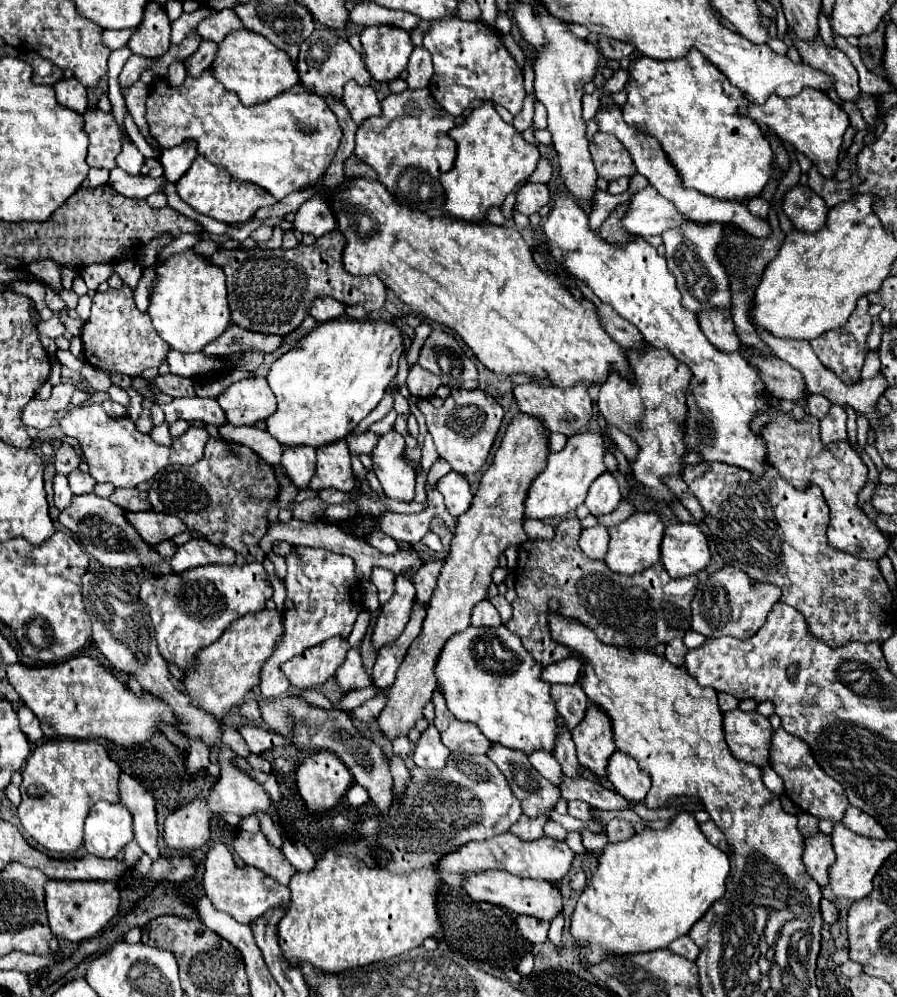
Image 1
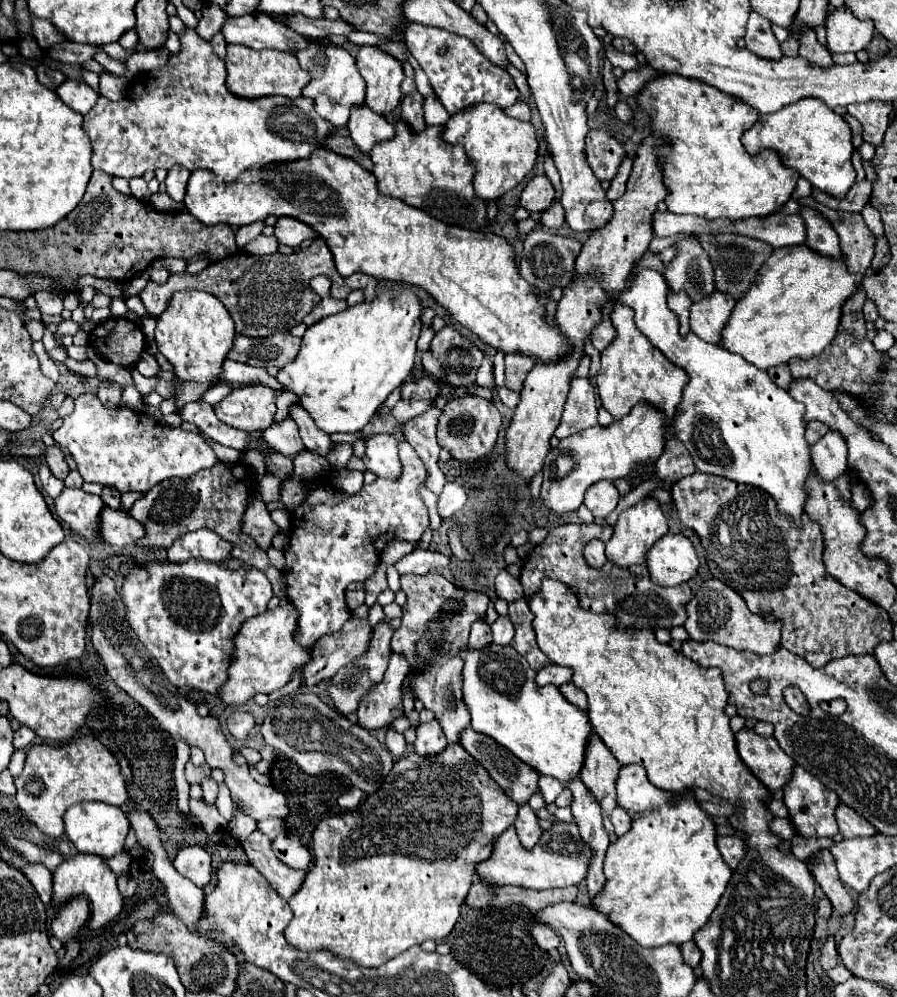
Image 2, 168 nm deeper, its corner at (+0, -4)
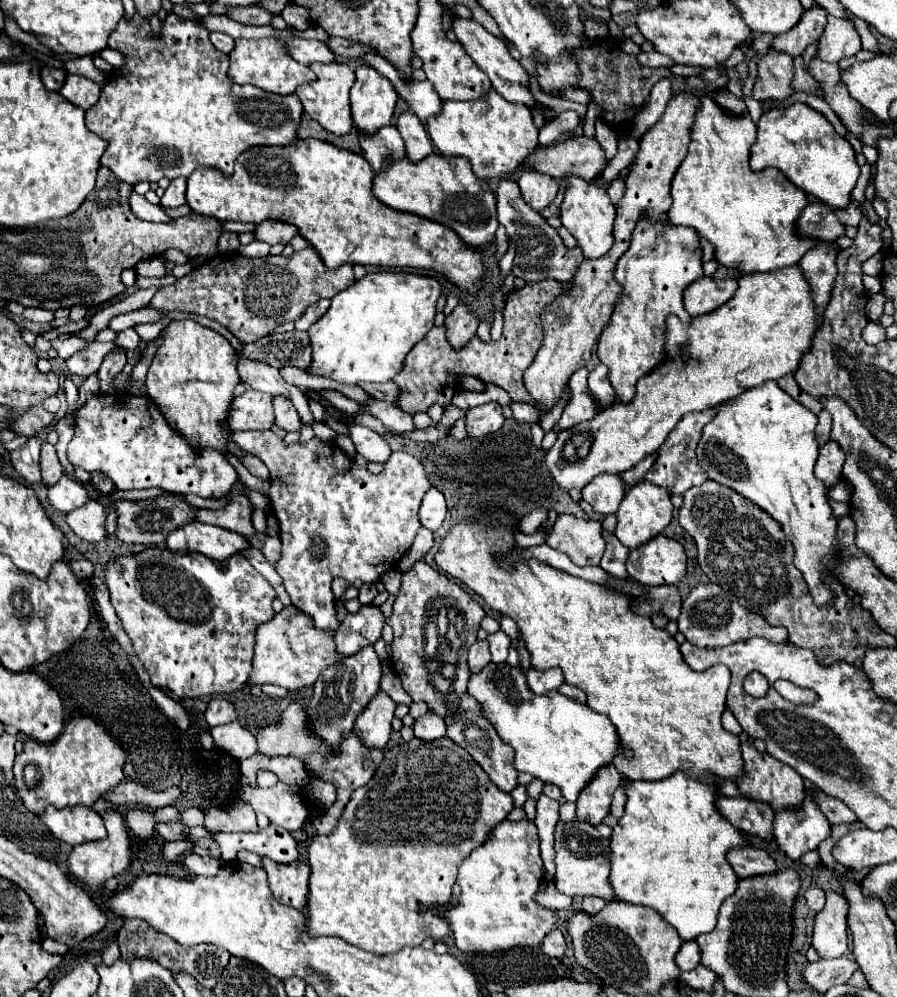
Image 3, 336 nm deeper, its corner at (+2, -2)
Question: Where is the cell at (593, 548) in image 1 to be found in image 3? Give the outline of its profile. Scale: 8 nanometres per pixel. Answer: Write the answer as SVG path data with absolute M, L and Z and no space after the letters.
M568 513L558 515L546 543L556 551L566 553L578 567L600 565L606 549L600 521L580 519Z

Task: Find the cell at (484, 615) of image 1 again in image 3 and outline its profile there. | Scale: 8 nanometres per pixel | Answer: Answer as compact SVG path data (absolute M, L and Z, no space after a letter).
M476 641L472 647L468 647L468 667L472 673L482 671L490 663L490 651L486 641Z

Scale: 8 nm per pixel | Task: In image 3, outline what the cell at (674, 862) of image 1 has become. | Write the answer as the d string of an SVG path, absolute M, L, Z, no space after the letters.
M676 771L664 781L632 781L626 795L628 807L610 837L610 883L614 893L626 903L656 909L684 941L692 941L702 933L710 933L716 925L722 901L738 887L738 875L730 867L726 853L750 845L746 835L718 813L716 787L702 779L692 779L684 771Z

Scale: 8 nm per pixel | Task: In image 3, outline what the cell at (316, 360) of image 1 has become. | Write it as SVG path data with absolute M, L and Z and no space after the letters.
M370 271L348 289L340 291L332 297L332 305L326 315L316 321L308 333L312 343L312 367L308 373L326 375L336 379L338 383L358 385L362 381L370 383L384 383L392 381L394 375L402 369L404 357L408 351L426 337L426 333L434 327L436 315L436 301L442 295L442 285L436 277L430 275L416 275L408 271Z

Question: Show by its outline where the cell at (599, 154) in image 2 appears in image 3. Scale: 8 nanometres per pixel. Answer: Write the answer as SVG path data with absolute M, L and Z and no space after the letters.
M576 137L566 139L556 145L536 147L528 159L522 161L522 171L540 171L550 177L562 179L568 175L578 175L582 179L596 179L606 167L604 151L596 139Z

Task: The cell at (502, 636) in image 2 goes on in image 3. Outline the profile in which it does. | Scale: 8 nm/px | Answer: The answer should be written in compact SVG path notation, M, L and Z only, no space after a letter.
M498 631L494 635L488 637L490 643L490 655L492 655L492 663L502 665L502 661L506 661L508 657L508 647L510 647L510 639L504 631Z

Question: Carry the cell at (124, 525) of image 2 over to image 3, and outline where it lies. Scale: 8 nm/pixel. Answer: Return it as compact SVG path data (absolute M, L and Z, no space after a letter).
M88 501L82 507L66 513L68 527L88 543L100 543L106 539L106 509L96 501Z

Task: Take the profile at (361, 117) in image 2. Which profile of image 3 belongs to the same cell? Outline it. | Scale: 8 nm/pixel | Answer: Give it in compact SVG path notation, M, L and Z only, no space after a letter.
M392 125L382 127L376 135L360 135L360 147L364 149L364 157L372 165L374 173L380 173L394 161L406 157L404 141Z

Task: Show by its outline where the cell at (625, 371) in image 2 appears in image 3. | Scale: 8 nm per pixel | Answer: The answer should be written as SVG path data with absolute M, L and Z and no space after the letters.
M644 213L642 219L638 219L638 223L636 223L630 249L620 257L616 271L614 271L614 279L624 287L624 293L614 307L610 323L602 329L602 335L598 339L598 359L608 367L610 383L622 403L630 403L630 399L634 397L636 381L640 377L648 375L666 357L666 349L664 349L664 331L666 331L664 321L666 321L666 317L670 313L674 313L684 323L690 321L690 315L682 303L682 293L688 287L688 283L692 283L700 277L704 277L704 273L702 273L702 249L700 249L698 233L694 233L694 229L690 229L690 227L676 227L672 223L652 221Z

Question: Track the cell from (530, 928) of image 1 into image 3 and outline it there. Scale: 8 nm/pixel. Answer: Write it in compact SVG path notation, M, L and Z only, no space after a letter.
M554 929L552 933L548 933L546 939L544 939L544 943L542 943L542 951L544 951L548 957L560 959L560 957L566 953L566 937L562 935L562 931Z

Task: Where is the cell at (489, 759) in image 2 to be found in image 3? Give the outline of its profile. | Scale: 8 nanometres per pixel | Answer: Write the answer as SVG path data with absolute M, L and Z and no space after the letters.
M466 691L466 695L458 701L458 707L454 709L454 715L446 717L446 735L460 747L464 747L476 761L478 765L490 775L490 779L494 781L494 785L506 793L510 793L514 789L514 785L518 783L518 771L514 769L512 761L514 761L514 753L510 751L510 747L506 747L506 743L502 743L502 739L498 739L498 733L494 731L494 725L482 715L482 705Z

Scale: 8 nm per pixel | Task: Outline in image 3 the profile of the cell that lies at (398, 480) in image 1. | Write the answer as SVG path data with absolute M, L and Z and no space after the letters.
M350 423L348 431L350 431L350 439L360 455L364 455L368 461L376 461L376 463L388 461L392 451L382 435L374 433L372 429L368 429L360 423Z

